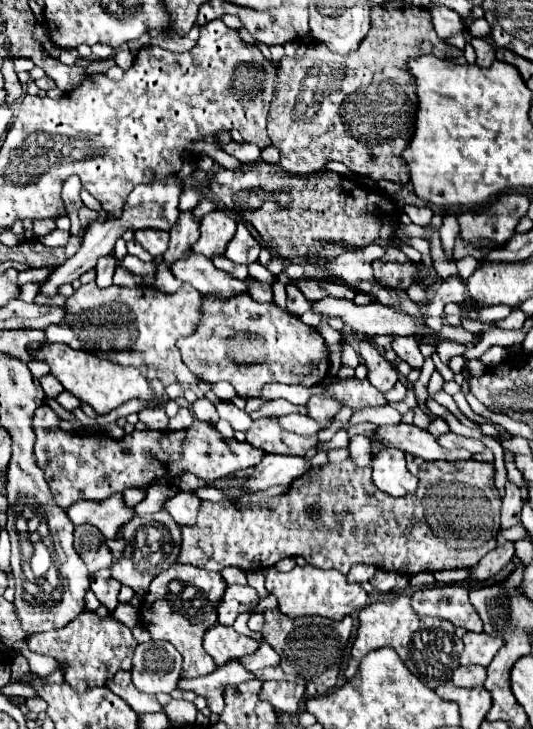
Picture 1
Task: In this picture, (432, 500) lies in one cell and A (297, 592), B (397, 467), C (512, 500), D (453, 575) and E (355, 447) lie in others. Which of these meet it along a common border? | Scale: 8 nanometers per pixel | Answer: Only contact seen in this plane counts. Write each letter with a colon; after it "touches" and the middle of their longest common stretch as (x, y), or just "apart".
A: touches (327, 569)
B: touches (391, 494)
C: touches (499, 514)
D: touches (451, 568)
E: touches (356, 465)

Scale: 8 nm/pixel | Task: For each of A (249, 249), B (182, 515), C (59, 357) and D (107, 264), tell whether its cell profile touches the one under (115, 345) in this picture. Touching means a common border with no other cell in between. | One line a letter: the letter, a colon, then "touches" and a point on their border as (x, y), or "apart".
A: apart
B: apart
C: touches (94, 354)
D: touches (102, 287)

